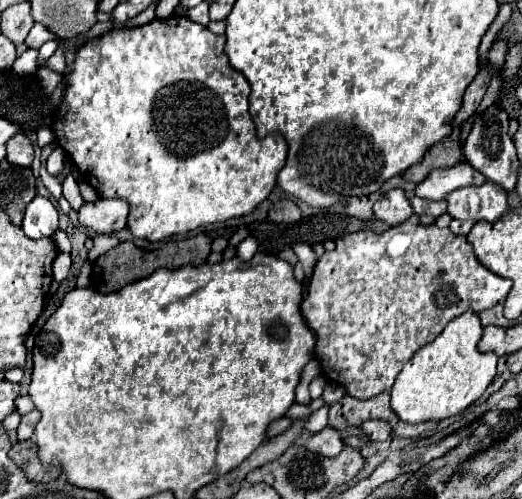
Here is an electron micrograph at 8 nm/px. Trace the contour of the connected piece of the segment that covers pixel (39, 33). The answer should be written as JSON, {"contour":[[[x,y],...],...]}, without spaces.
{"contour":[[[33,24],[33,28],[31,28],[31,32],[27,34],[27,38],[25,38],[25,44],[29,46],[29,48],[41,48],[47,40],[51,40],[51,38],[57,38],[55,34],[51,34],[45,26],[41,26],[41,24]]]}

